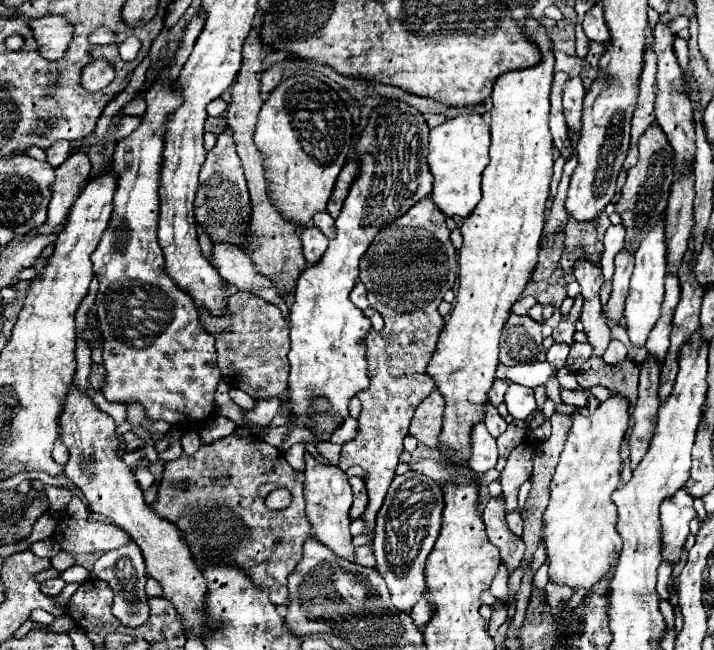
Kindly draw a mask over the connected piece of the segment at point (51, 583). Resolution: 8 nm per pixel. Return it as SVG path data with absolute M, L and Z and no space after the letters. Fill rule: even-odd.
M57 577L57 579L49 579L49 581L41 583L41 591L43 591L45 595L49 595L49 597L59 595L59 593L63 591L63 587L65 587L65 581L63 581L61 577Z

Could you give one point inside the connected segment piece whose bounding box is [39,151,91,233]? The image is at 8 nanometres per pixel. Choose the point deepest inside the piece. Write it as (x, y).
(69, 177)

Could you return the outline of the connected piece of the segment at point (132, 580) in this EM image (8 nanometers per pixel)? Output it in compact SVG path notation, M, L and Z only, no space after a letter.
M131 541L115 551L109 551L105 555L101 555L93 567L93 577L107 581L109 587L115 593L115 601L113 601L113 615L125 625L125 627L139 627L147 623L147 617L151 613L149 605L147 605L147 593L145 593L145 561L141 555L141 549Z

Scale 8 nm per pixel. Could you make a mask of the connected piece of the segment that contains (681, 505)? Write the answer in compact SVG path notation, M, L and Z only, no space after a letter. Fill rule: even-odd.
M679 489L675 497L663 501L661 505L661 525L663 525L663 559L673 567L681 561L681 549L689 537L689 521L695 519L693 499L685 489Z

